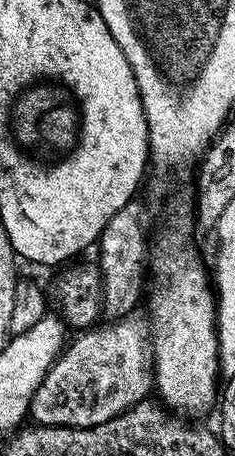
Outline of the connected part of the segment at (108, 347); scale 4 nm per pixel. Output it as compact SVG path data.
M138 315L122 316L81 331L80 337L65 347L32 399L30 416L37 425L93 428L149 399L154 388L150 325Z

